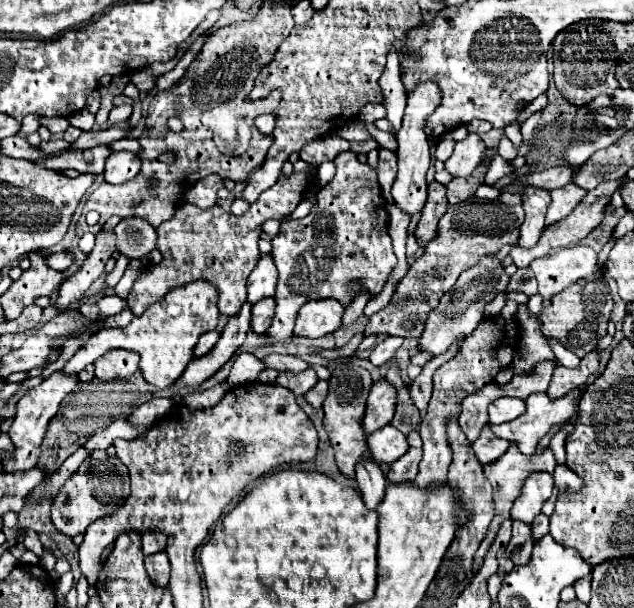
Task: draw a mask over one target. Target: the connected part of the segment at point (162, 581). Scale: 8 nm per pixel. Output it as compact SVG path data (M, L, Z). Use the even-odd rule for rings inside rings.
M156 553L156 555L148 555L146 557L146 571L152 579L152 583L166 587L168 585L168 577L170 577L170 563L168 563L168 555Z

